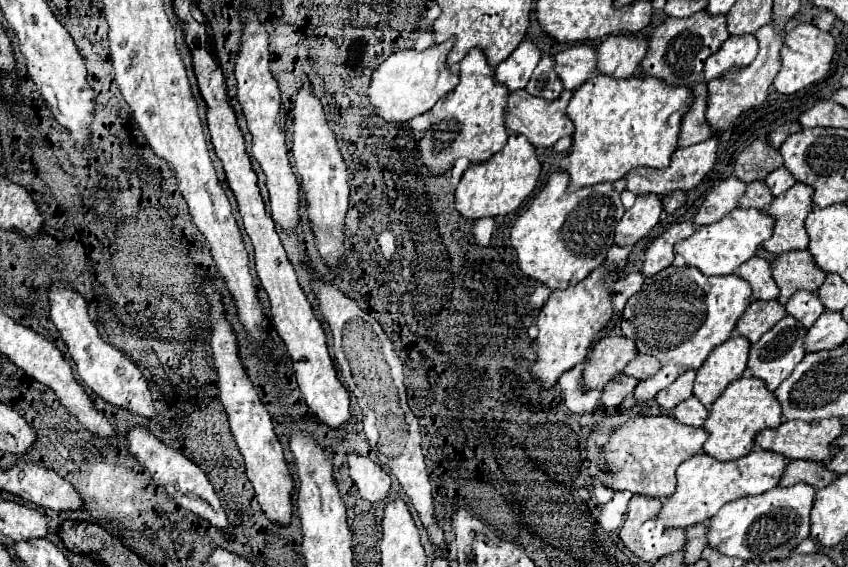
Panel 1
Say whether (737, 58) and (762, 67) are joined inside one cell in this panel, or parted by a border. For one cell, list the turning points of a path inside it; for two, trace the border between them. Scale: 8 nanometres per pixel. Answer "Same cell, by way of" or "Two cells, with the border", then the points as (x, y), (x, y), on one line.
Two cells, with the border (707, 83), (723, 80), (724, 77), (734, 74), (736, 71), (744, 69), (744, 67), (749, 67), (758, 54), (758, 42), (755, 35)

